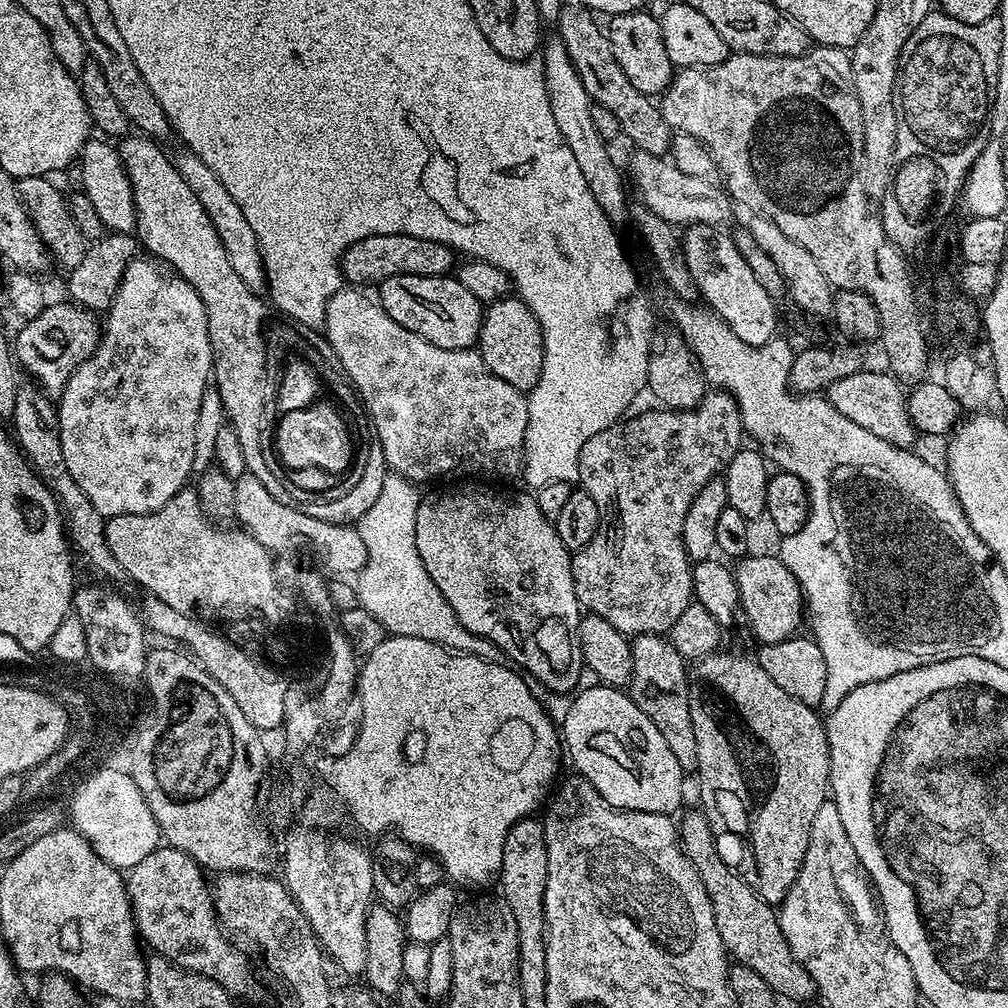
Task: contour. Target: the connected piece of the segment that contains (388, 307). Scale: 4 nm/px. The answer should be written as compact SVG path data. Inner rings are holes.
M451 275L447 276L395 276L379 281L380 296L378 303L380 307L398 322L398 326L406 326L414 334L418 334L426 342L434 346L442 346L442 350L462 350L472 348L480 339L480 327L484 321L485 305L481 304L462 282L458 282Z

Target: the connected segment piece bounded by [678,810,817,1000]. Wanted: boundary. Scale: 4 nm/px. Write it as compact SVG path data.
M703 811L688 812L678 820L678 835L686 858L694 870L698 870L702 886L706 886L706 894L714 910L714 922L729 957L735 963L750 966L750 970L754 970L754 974L758 974L758 978L762 978L762 982L766 982L766 986L770 986L777 997L785 996L788 1000L815 997L816 984L810 974L806 974L804 967L793 958L780 929L777 909L765 902L737 872L728 868L726 862L722 862L712 827Z

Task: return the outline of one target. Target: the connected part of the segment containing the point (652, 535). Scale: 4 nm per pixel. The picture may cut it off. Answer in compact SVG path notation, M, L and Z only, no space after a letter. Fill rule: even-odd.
M723 390L705 391L699 404L695 404L692 408L677 410L656 406L653 412L640 412L637 416L631 416L629 415L627 418L610 425L606 430L602 430L602 434L594 434L594 438L590 438L590 442L586 442L586 446L582 446L582 454L578 458L579 483L582 485L583 491L588 492L590 498L594 498L594 503L598 506L600 525L590 543L574 553L572 577L574 578L576 597L580 599L581 609L587 610L591 615L598 618L606 618L606 622L610 622L610 626L614 626L614 630L624 633L629 638L635 638L649 634L668 634L675 622L678 621L678 616L686 610L690 603L690 577L694 564L693 561L689 560L684 549L682 522L686 522L686 510L690 510L690 502L694 502L694 494L698 494L698 490L702 490L702 486L706 486L706 482L713 480L717 474L723 473L730 462L730 458L734 458L734 454L740 451L742 447L740 439L745 439L746 433L744 423L740 420L740 411L736 405L736 400L730 393Z

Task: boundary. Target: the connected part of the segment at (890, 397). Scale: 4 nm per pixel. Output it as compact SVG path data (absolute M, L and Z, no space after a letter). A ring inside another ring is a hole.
M861 370L849 377L840 377L826 389L826 399L832 403L834 410L862 430L870 430L870 434L882 438L882 442L890 442L899 448L911 449L912 443L918 439L918 433L910 422L908 413L908 397L901 381L887 371L867 372Z

